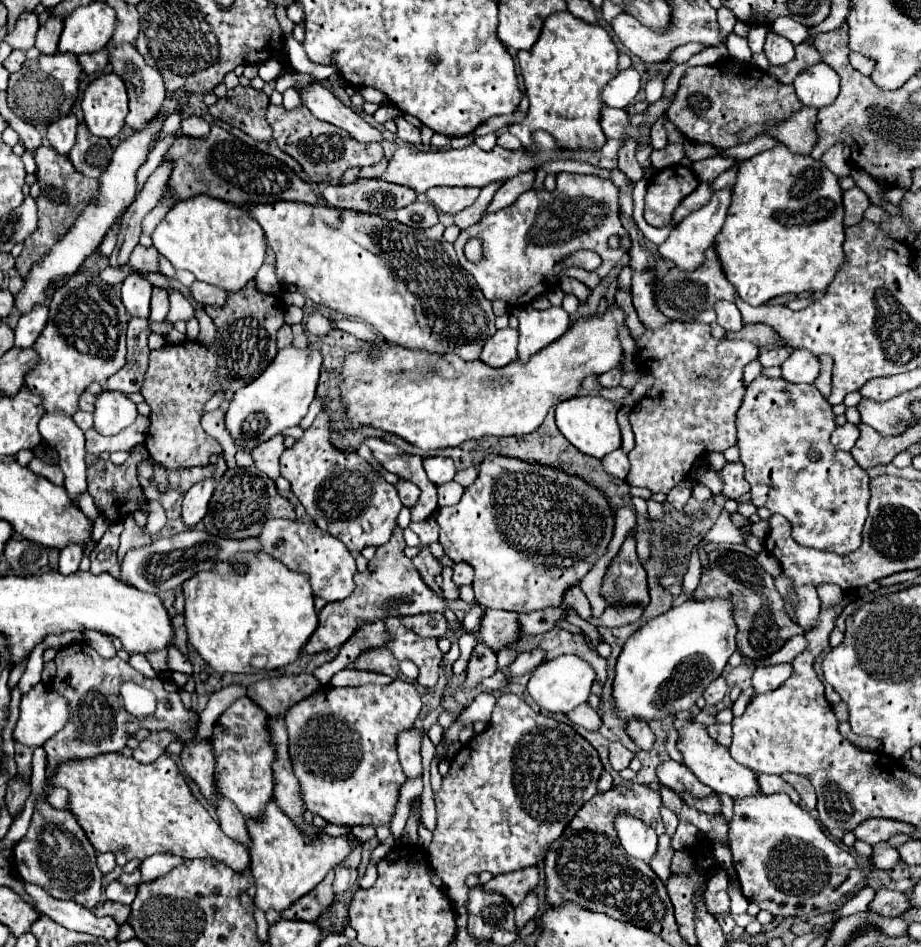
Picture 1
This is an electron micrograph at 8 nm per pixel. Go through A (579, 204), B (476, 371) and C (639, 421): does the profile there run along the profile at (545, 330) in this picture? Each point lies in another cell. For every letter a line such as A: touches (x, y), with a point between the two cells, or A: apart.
A: touches (520, 306)
B: touches (543, 347)
C: apart

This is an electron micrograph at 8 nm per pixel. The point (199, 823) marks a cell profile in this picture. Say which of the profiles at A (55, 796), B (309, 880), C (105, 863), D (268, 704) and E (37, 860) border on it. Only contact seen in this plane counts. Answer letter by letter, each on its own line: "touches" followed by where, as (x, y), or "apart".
A: touches (62, 789)
B: touches (249, 858)
C: touches (111, 853)
D: apart
E: touches (82, 830)

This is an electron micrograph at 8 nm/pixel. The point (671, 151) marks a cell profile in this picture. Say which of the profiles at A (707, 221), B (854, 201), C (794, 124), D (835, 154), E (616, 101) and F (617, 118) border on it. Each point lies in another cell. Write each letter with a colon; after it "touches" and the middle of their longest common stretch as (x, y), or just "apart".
A: apart
B: apart
C: apart
D: apart
E: apart
F: apart

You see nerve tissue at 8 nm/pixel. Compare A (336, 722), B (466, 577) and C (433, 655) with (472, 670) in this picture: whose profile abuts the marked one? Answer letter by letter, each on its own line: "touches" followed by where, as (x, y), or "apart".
A: apart
B: apart
C: apart

